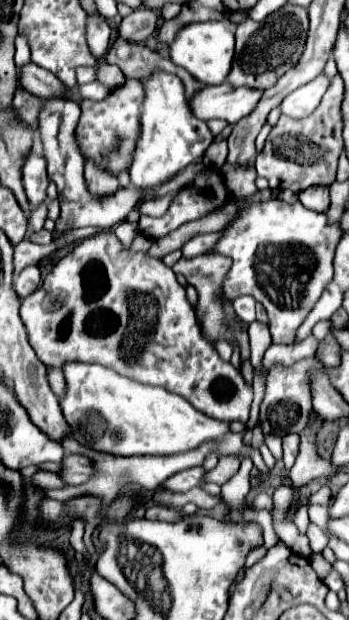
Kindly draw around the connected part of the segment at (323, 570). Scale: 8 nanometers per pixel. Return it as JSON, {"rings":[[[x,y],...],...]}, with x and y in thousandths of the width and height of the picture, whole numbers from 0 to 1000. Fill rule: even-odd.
{"rings":[[[897,895],[897,898],[891,898],[891,911],[897,911],[897,918],[908,921],[914,934],[931,934],[931,931],[943,927],[943,921],[948,921],[948,911],[943,911],[920,895]]]}

